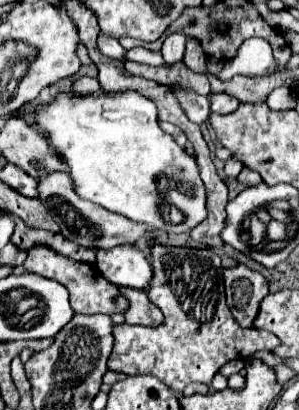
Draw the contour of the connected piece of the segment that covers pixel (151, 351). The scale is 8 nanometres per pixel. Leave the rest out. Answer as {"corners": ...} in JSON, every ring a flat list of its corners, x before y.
{"corners":[[153,243,151,251,151,267,153,267,153,283,147,287,149,299,163,311,165,319,157,327,139,327,139,325,113,325,113,351,109,355,109,369,117,373,133,375,137,371,151,371,173,391,183,391,189,383,211,383,213,375,231,359,245,359,259,349,273,349,277,343,277,335,261,329,245,329,241,327,227,303,223,291,223,267,221,259,213,249,191,249,191,247,171,247]]}

